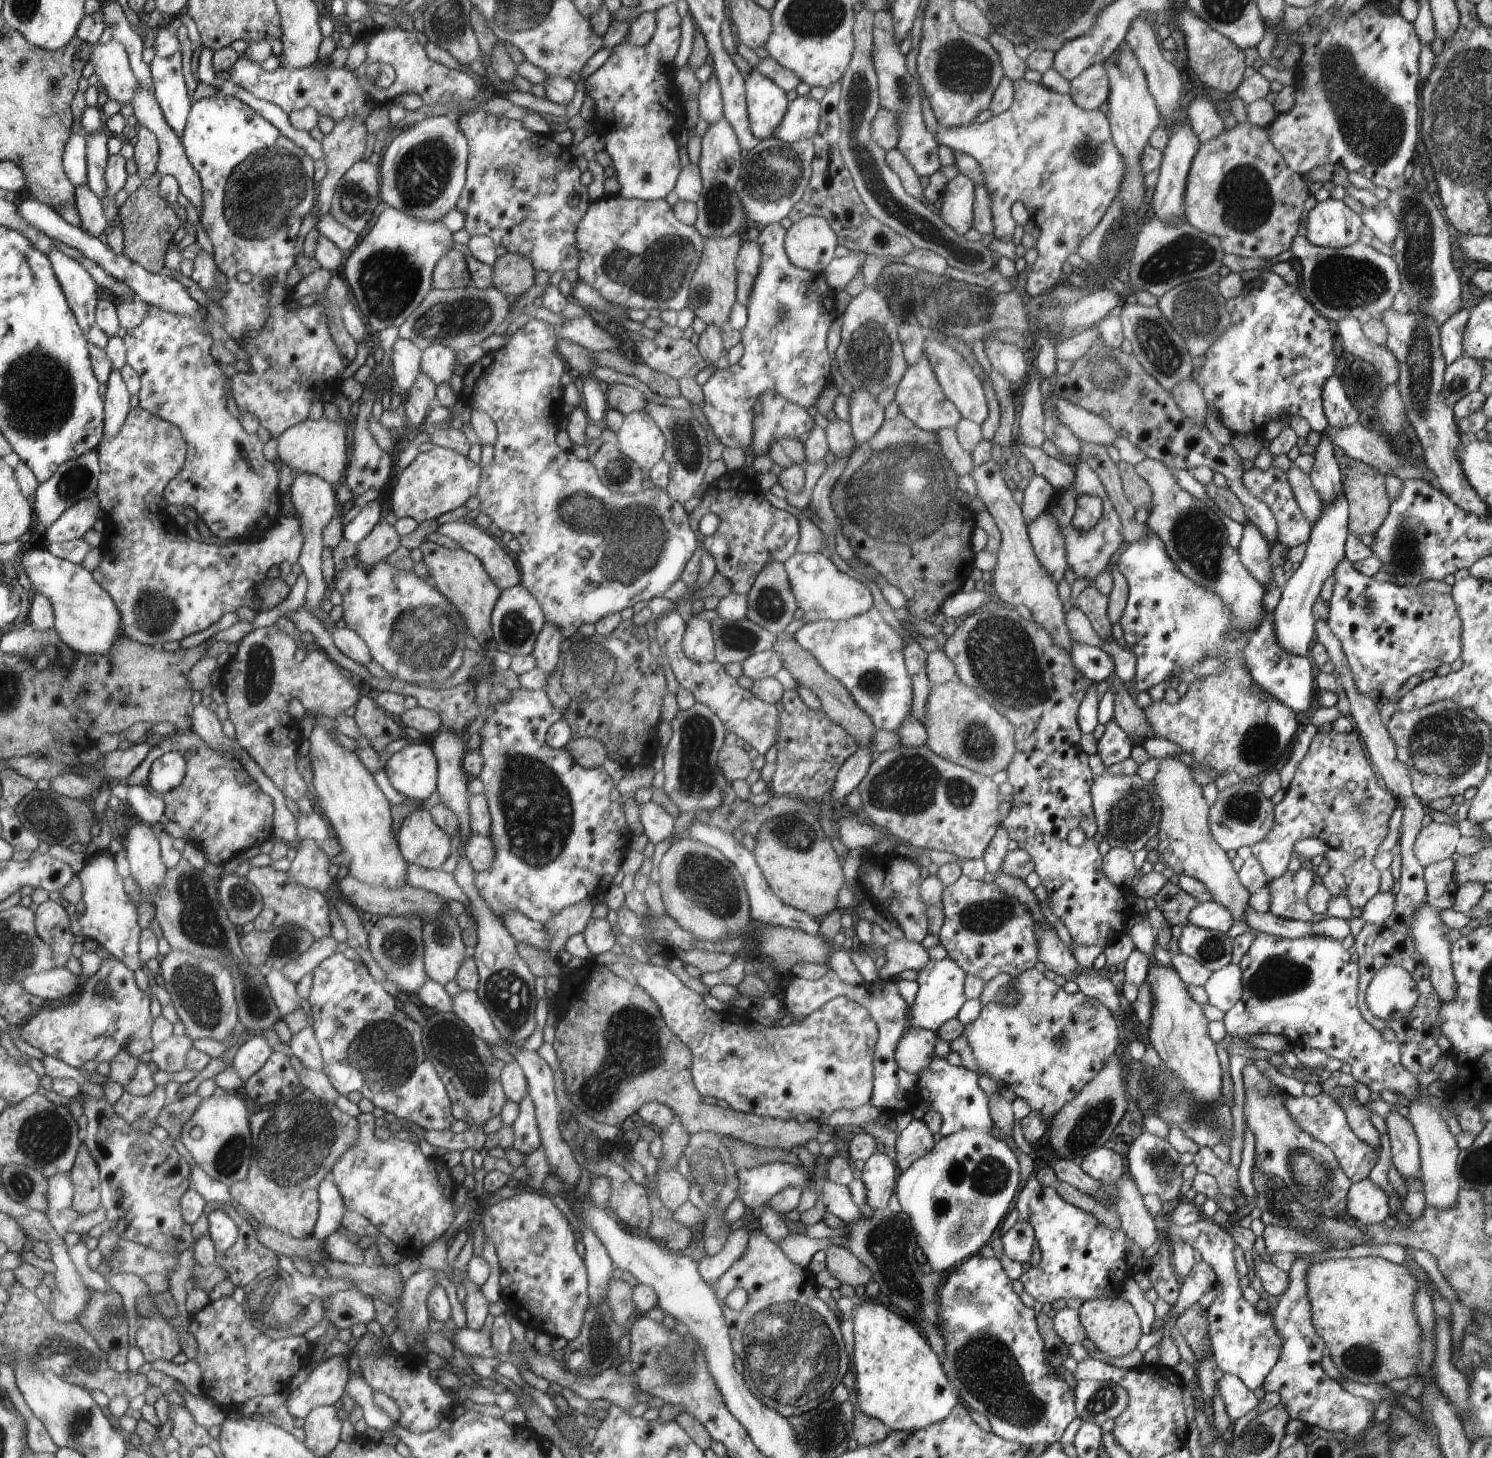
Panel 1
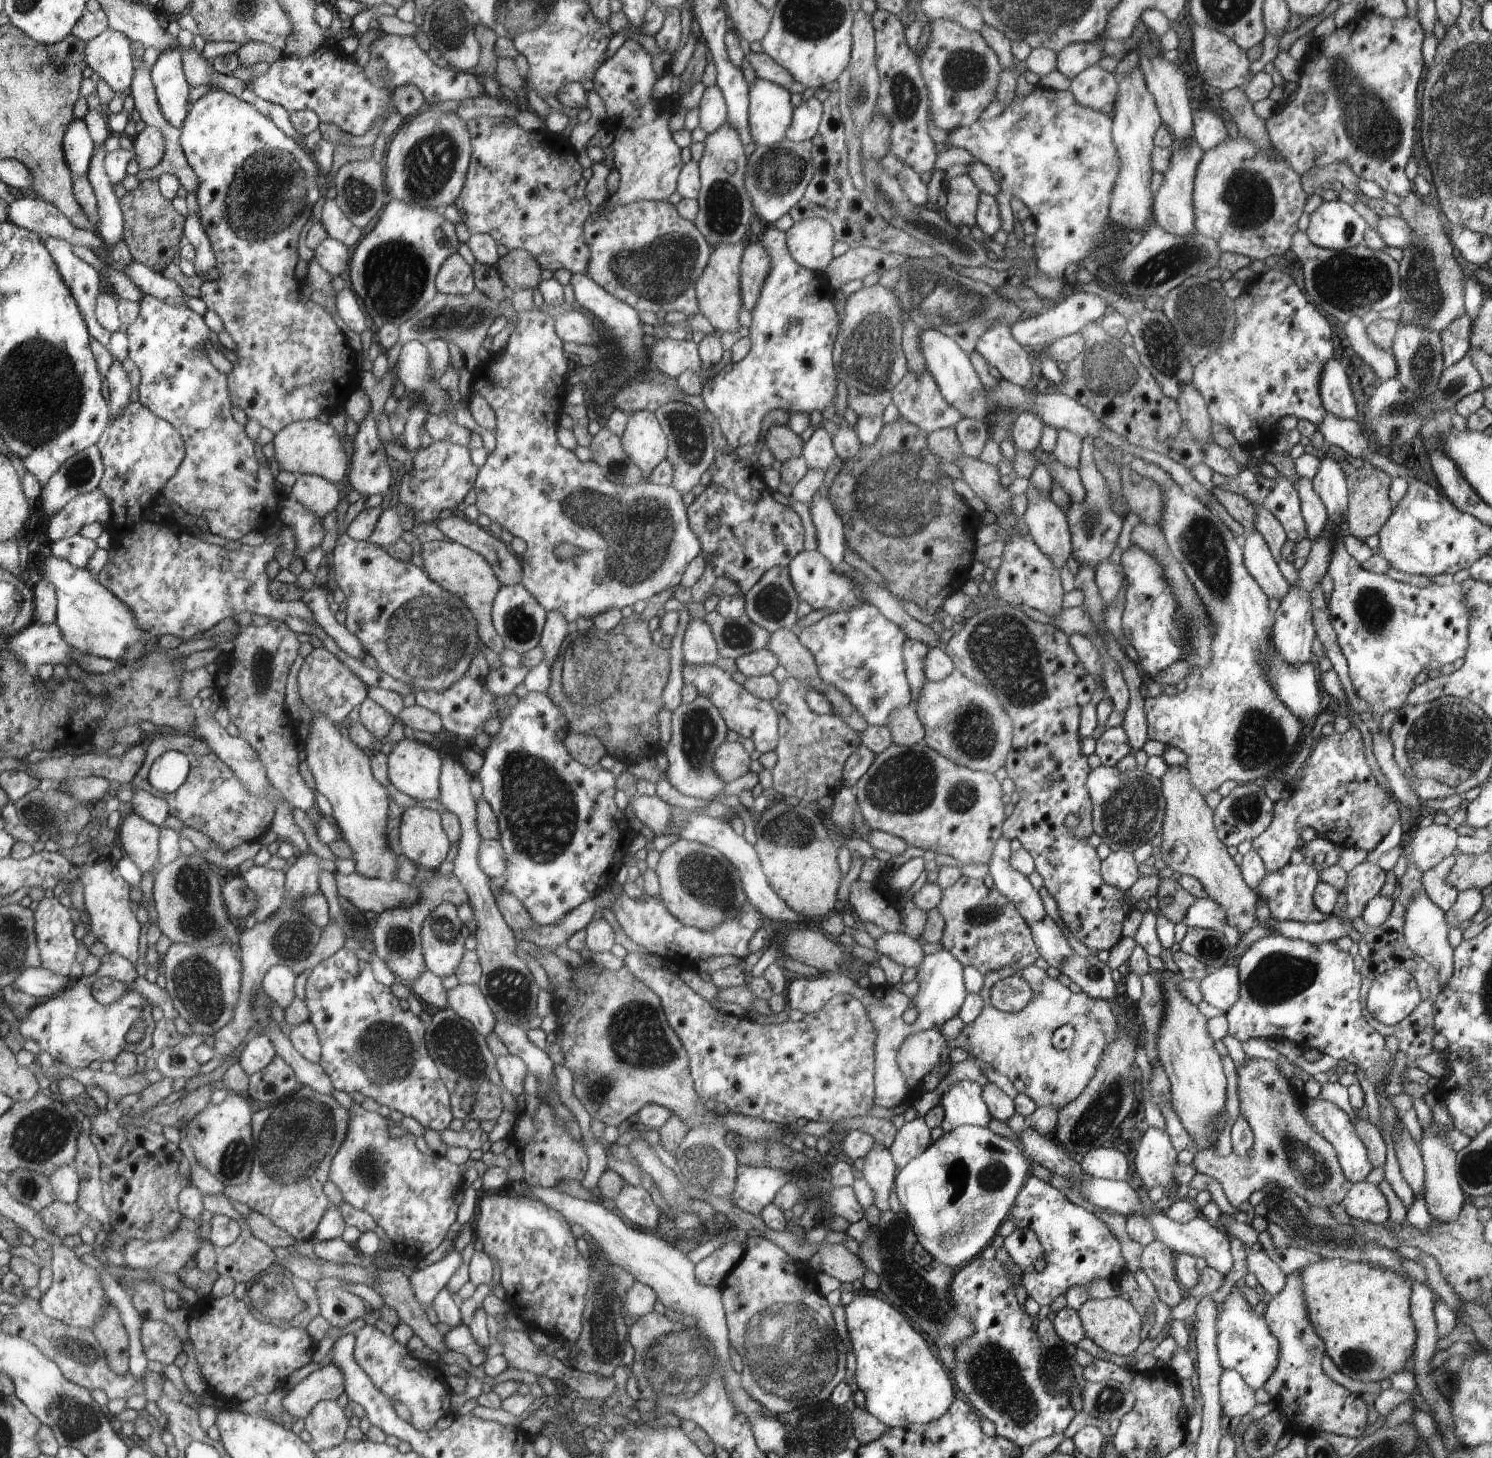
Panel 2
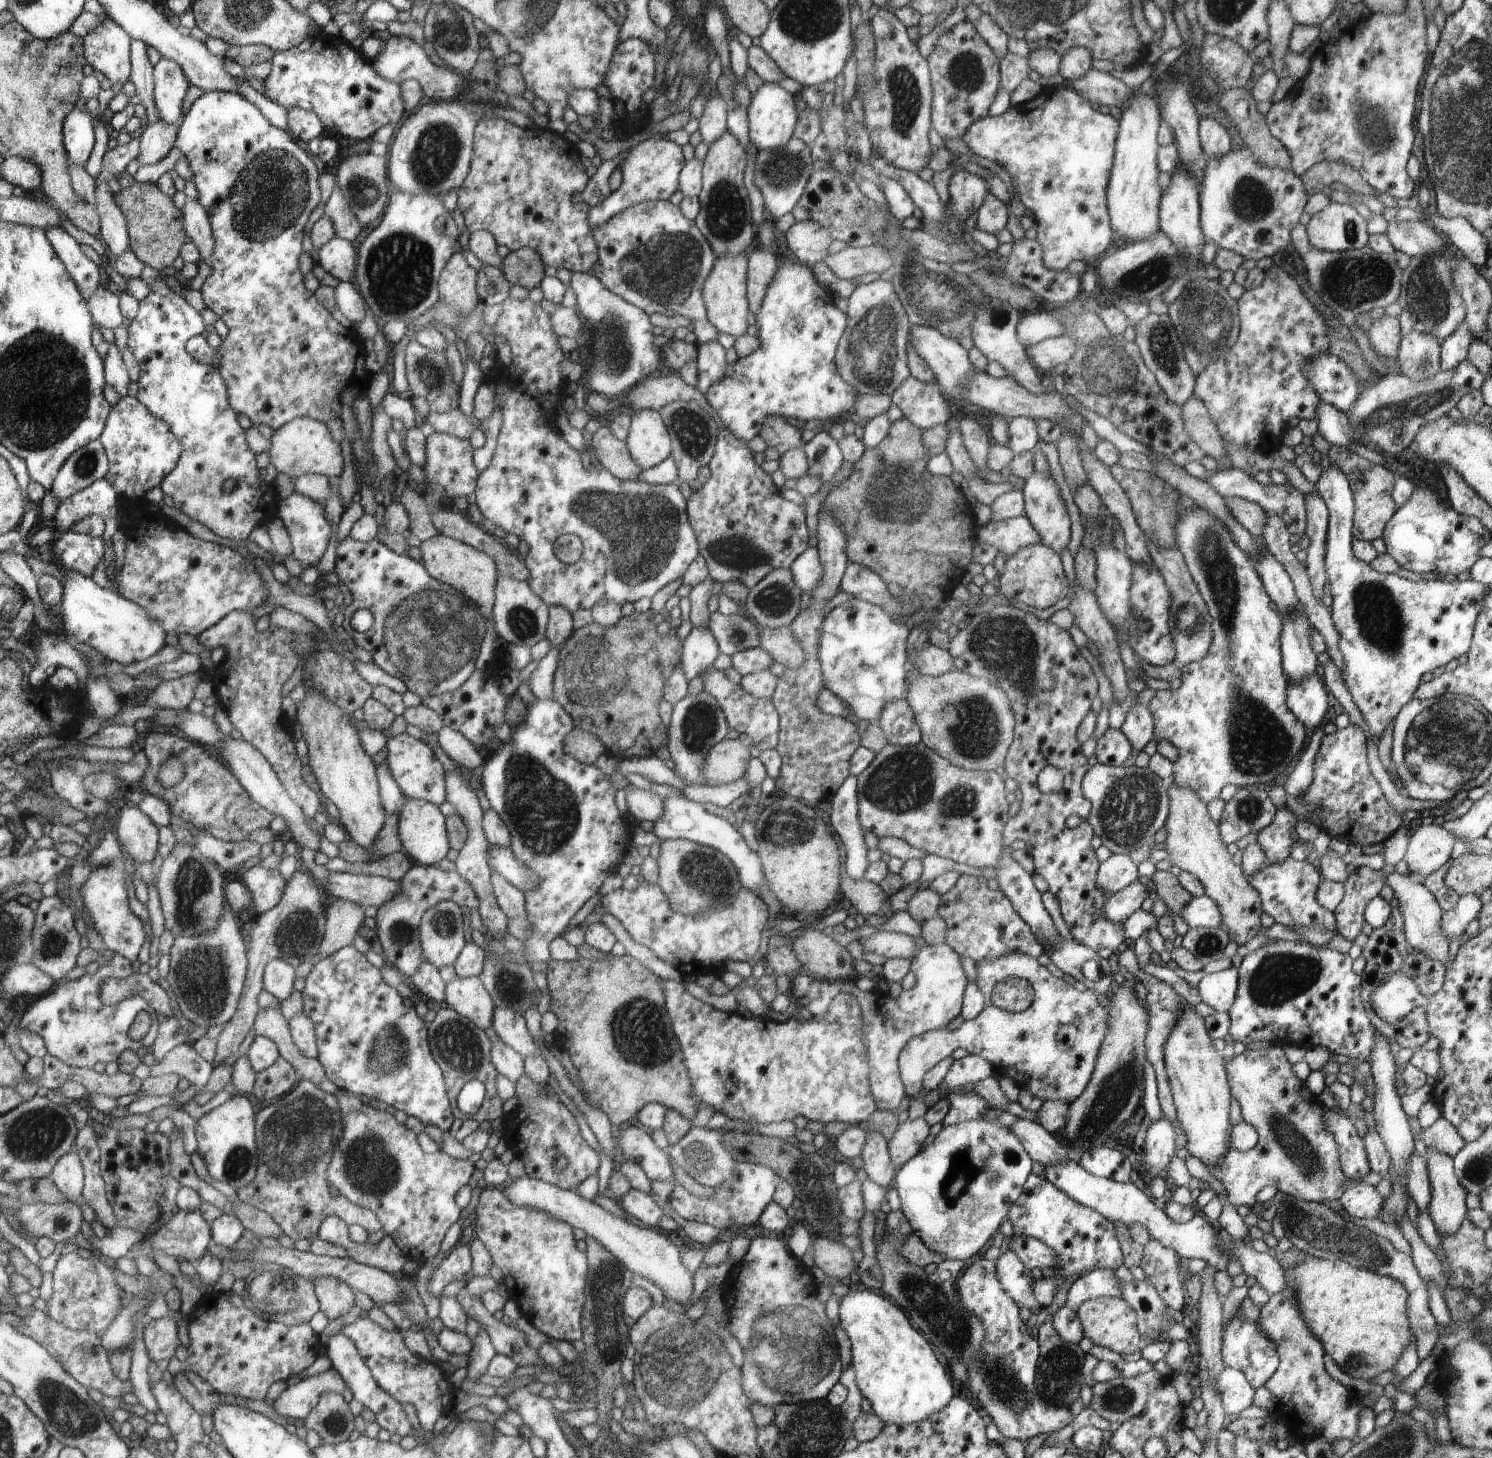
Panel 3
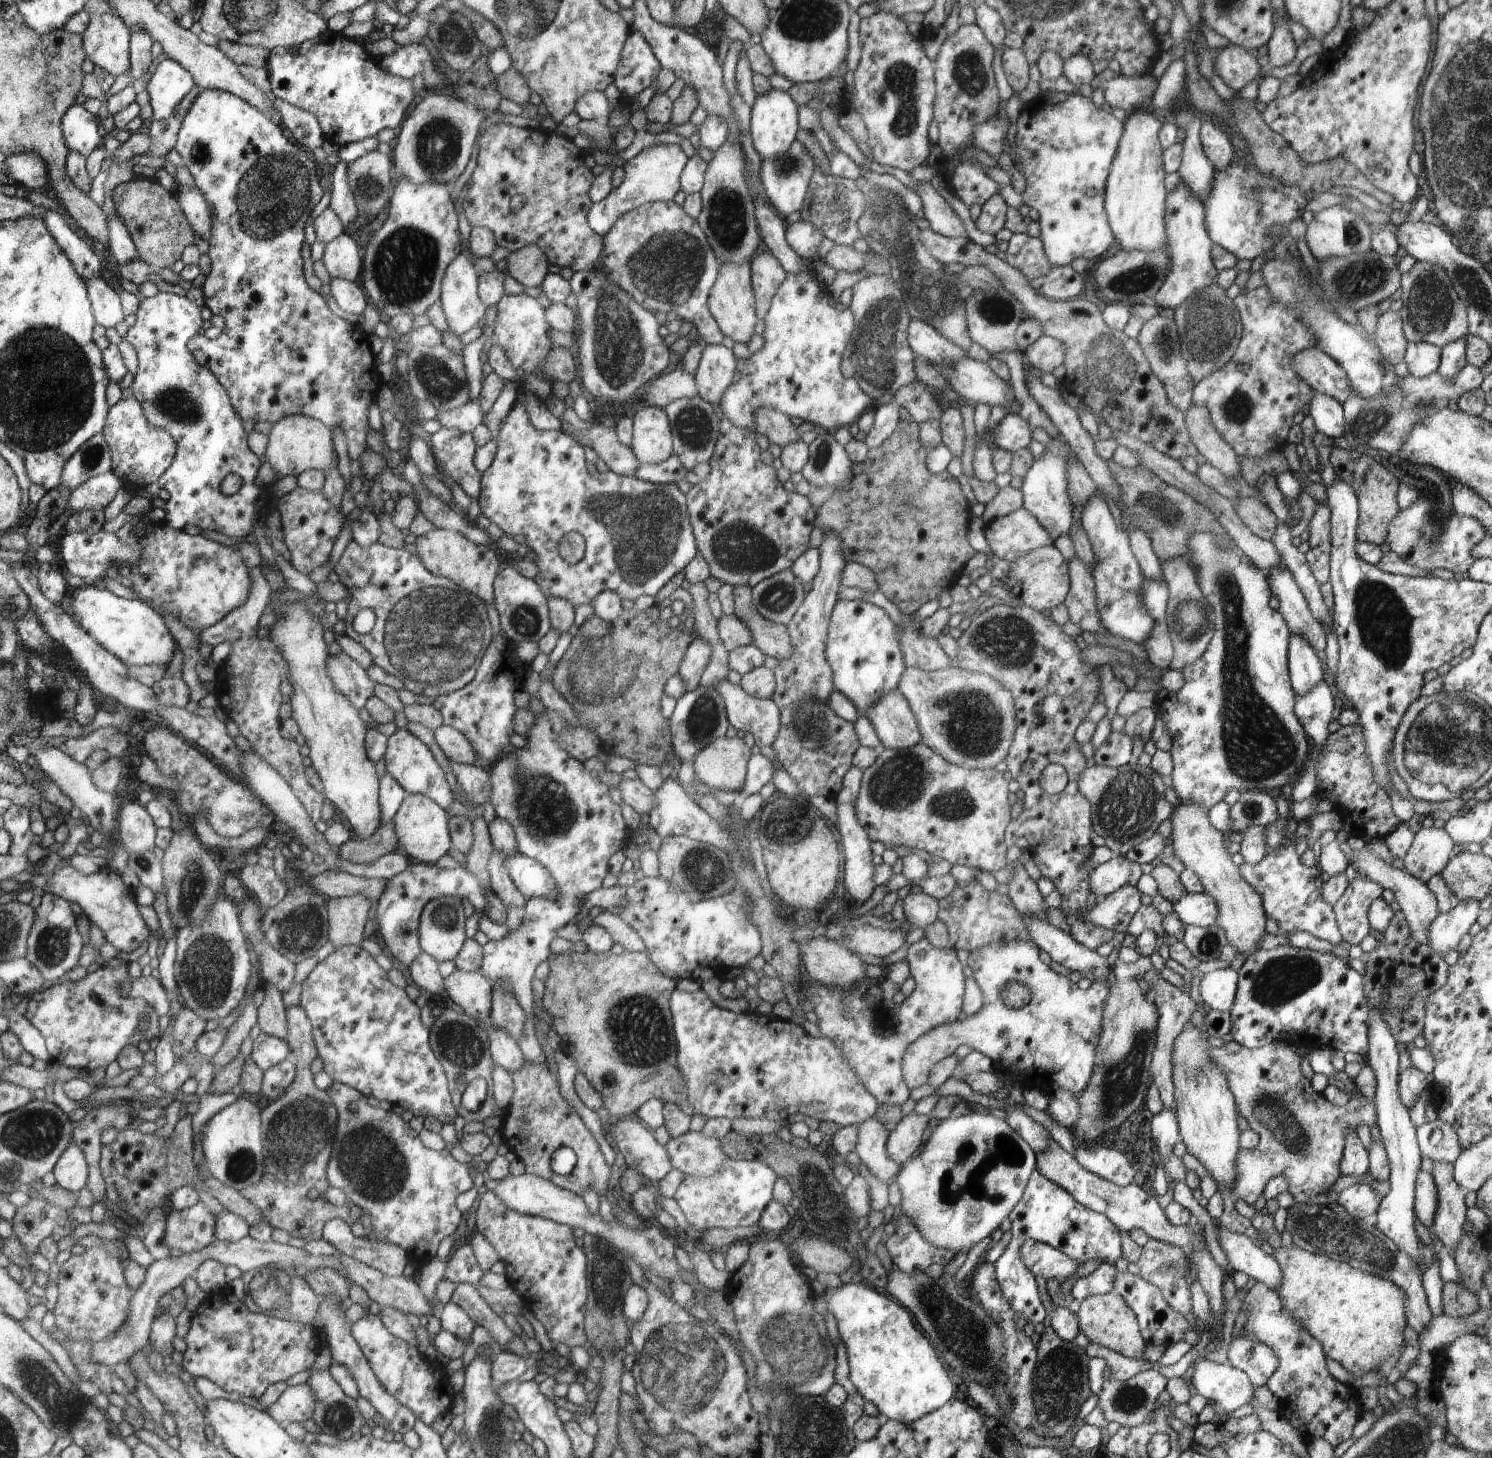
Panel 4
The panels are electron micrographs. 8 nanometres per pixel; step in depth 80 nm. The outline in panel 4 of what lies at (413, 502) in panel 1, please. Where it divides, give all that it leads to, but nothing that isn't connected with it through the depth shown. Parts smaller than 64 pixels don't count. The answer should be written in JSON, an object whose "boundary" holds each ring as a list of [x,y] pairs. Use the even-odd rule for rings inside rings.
{"boundary":[[[442,427],[430,436],[430,446],[439,469],[452,476],[471,499],[477,500],[483,482],[482,474],[472,464],[476,444],[470,432]]]}

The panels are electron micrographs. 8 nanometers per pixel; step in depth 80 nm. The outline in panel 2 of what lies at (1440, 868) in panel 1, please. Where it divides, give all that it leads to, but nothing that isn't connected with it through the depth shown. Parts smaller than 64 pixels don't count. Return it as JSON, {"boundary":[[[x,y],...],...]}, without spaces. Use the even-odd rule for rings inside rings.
{"boundary":[[[1451,855],[1448,856],[1443,862],[1440,862],[1438,866],[1434,866],[1432,870],[1424,873],[1422,876],[1423,890],[1430,896],[1430,900],[1436,904],[1442,911],[1446,912],[1454,906],[1454,902],[1457,900],[1459,891],[1450,886],[1446,882],[1446,876],[1450,874],[1452,866],[1455,864],[1456,858]]]}

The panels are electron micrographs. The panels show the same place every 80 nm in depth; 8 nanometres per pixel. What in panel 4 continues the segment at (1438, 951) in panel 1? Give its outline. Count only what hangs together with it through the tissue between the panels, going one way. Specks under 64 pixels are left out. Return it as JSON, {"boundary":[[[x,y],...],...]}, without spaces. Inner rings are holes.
{"boundary":[[[1340,837],[1340,842],[1340,848],[1347,856],[1347,863],[1358,872],[1358,876],[1366,877],[1376,882],[1383,890],[1391,890],[1396,897],[1396,902],[1400,905],[1406,922],[1408,922],[1408,928],[1412,930],[1412,938],[1418,944],[1428,944],[1428,926],[1432,924],[1438,914],[1441,914],[1440,910],[1438,910],[1436,898],[1430,892],[1428,886],[1424,882],[1415,879],[1414,876],[1407,874],[1404,870],[1399,870],[1398,868],[1394,868],[1392,864],[1386,863],[1385,860],[1375,852],[1372,852],[1371,849],[1366,848],[1365,845],[1362,850],[1353,854],[1353,850],[1345,838]]]}

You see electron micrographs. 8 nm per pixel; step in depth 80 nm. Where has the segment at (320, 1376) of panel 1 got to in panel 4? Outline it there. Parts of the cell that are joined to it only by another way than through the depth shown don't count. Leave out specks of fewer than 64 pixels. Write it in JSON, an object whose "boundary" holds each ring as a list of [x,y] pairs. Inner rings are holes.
{"boundary":[[[310,1384],[287,1387],[274,1404],[268,1408],[268,1414],[276,1422],[286,1426],[288,1423],[311,1421],[315,1413],[316,1396]]]}

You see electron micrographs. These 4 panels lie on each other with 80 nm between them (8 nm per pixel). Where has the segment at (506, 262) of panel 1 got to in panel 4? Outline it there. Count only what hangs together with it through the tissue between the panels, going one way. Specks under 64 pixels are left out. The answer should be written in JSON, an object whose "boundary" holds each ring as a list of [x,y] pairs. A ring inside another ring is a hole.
{"boundary":[[[536,244],[524,246],[506,258],[506,271],[524,287],[540,287],[550,273],[550,262],[544,250]]]}

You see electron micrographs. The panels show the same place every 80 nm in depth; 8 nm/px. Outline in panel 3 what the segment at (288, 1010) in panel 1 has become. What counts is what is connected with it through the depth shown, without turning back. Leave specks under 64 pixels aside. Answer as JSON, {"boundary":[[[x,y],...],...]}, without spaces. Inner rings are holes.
{"boundary":[[[274,958],[264,968],[263,989],[282,1002],[292,994],[296,978],[294,966]]]}

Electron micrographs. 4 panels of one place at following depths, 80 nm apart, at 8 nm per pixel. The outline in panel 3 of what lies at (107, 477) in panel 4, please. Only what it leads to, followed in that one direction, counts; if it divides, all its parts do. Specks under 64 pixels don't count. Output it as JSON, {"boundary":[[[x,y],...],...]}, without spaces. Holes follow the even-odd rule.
{"boundary":[[[106,478],[96,480],[60,503],[58,512],[54,514],[56,538],[69,532],[72,524],[86,516],[100,516],[105,521],[110,516],[116,517],[119,511],[119,497],[112,482]]]}

